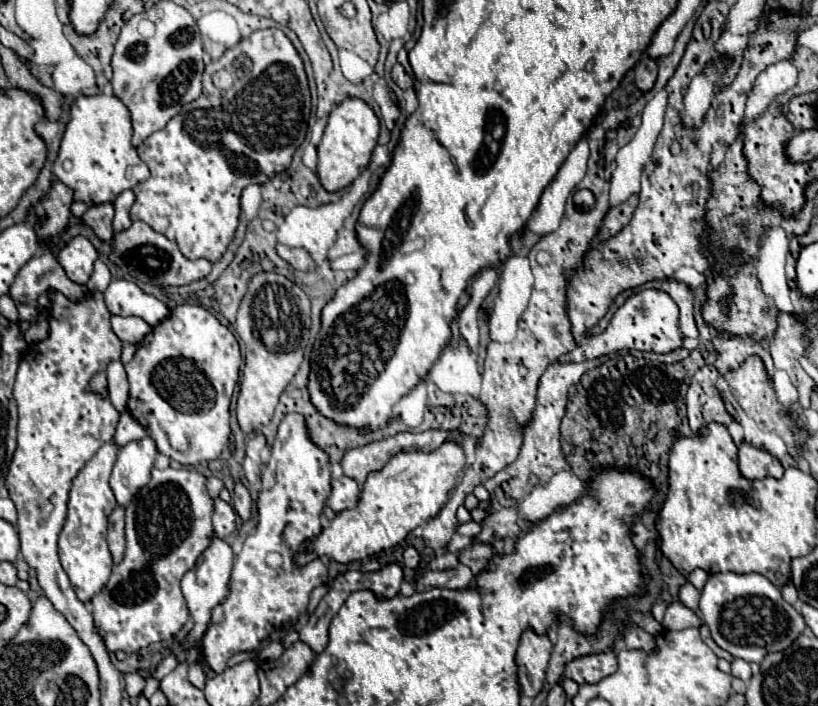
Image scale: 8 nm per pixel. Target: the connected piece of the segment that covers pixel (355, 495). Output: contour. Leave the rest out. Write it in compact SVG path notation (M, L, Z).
M341 476L337 480L331 480L331 486L333 486L333 492L327 500L327 506L333 510L333 512L343 512L347 508L355 508L357 502L359 502L359 484L353 480L353 478L347 478L347 476Z

